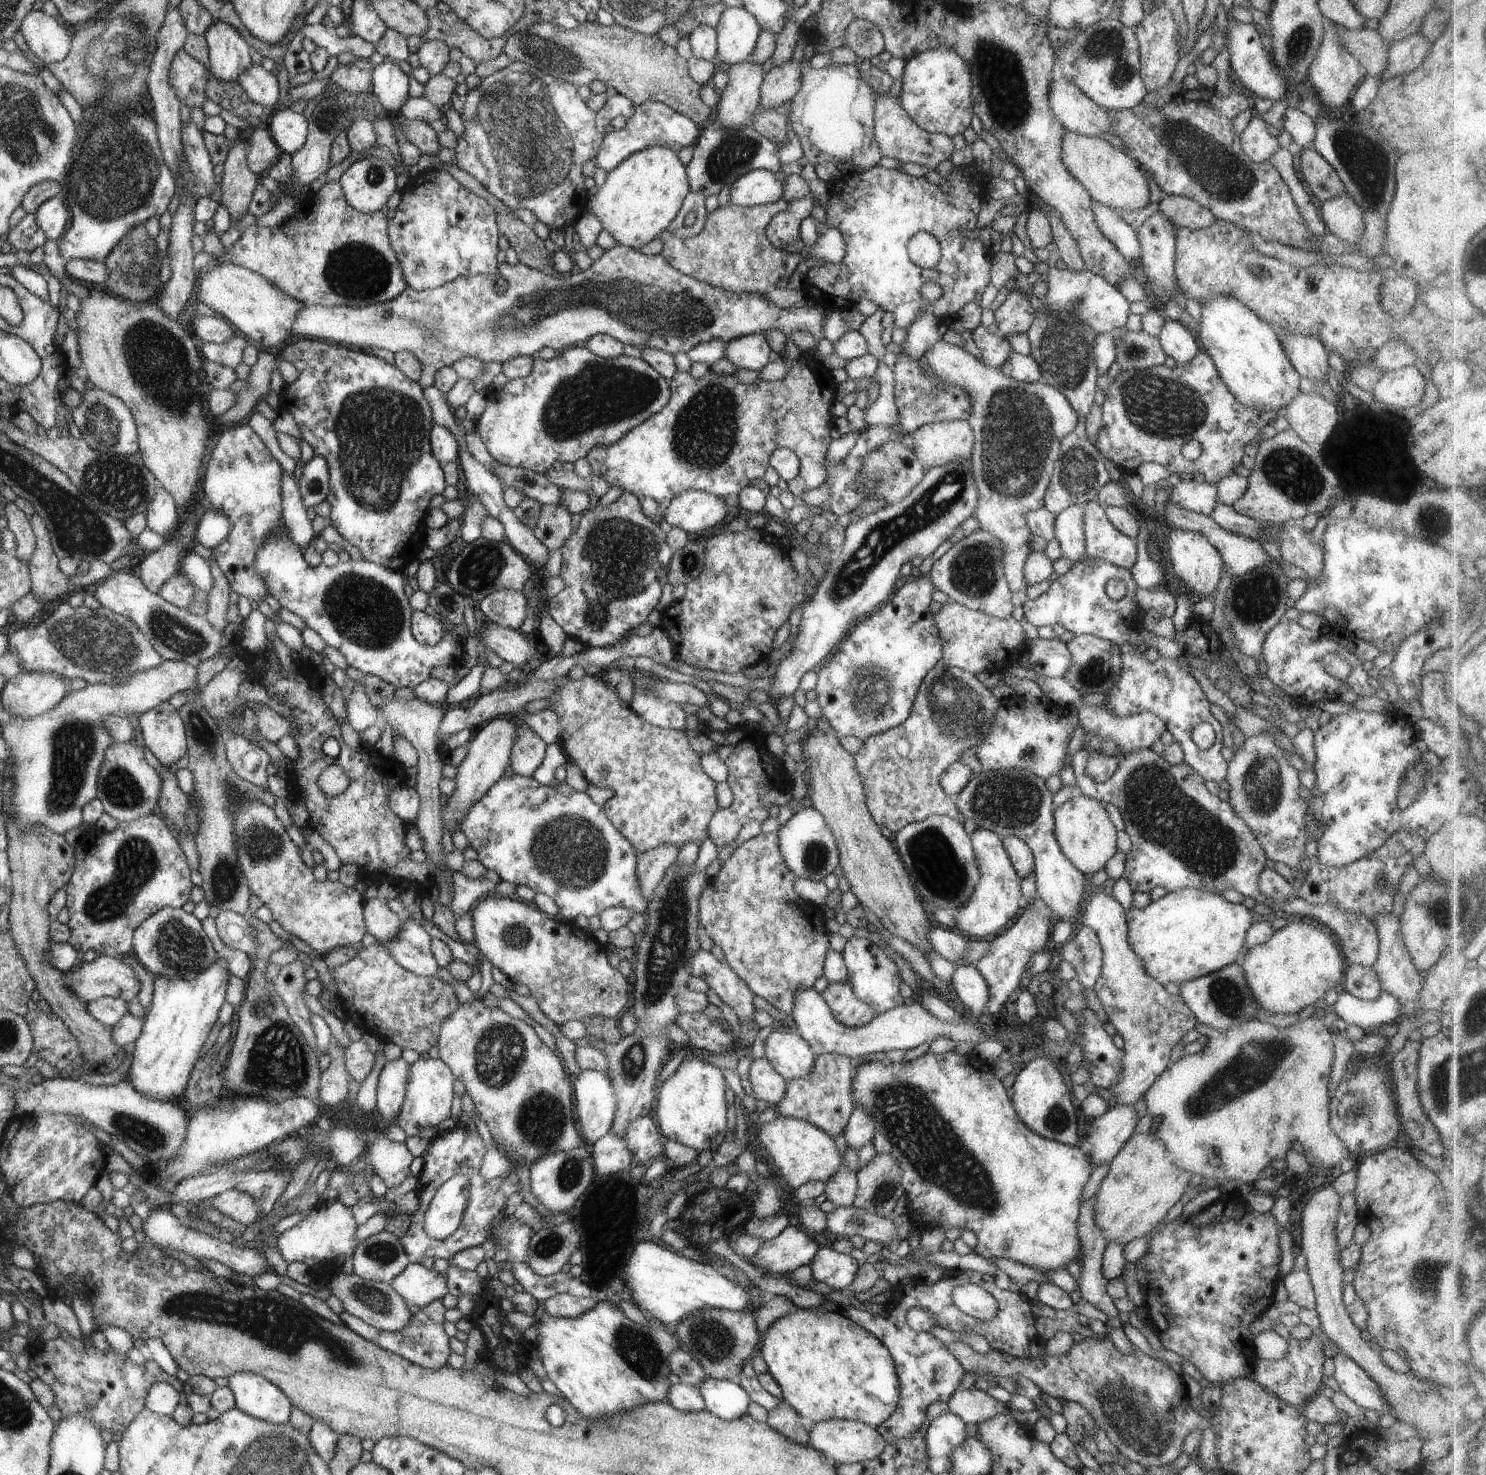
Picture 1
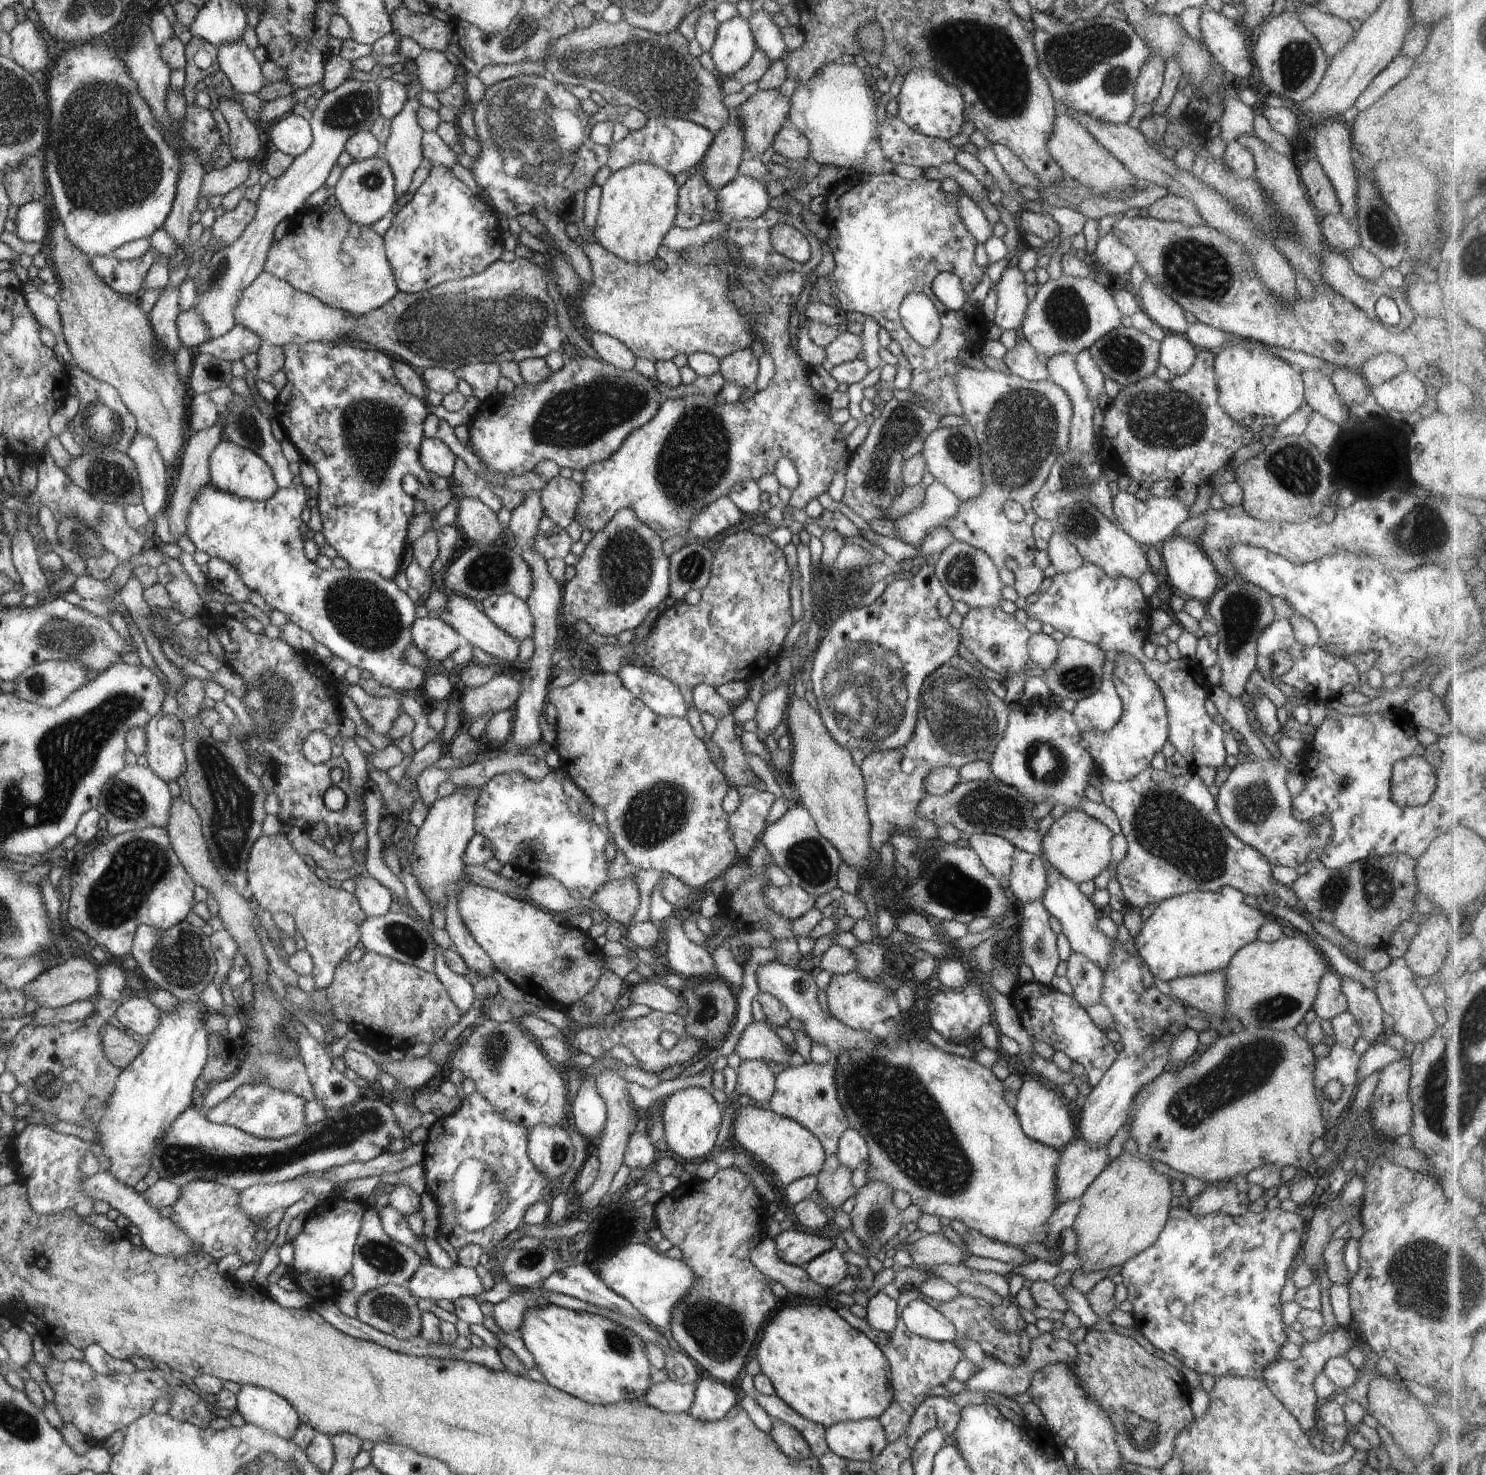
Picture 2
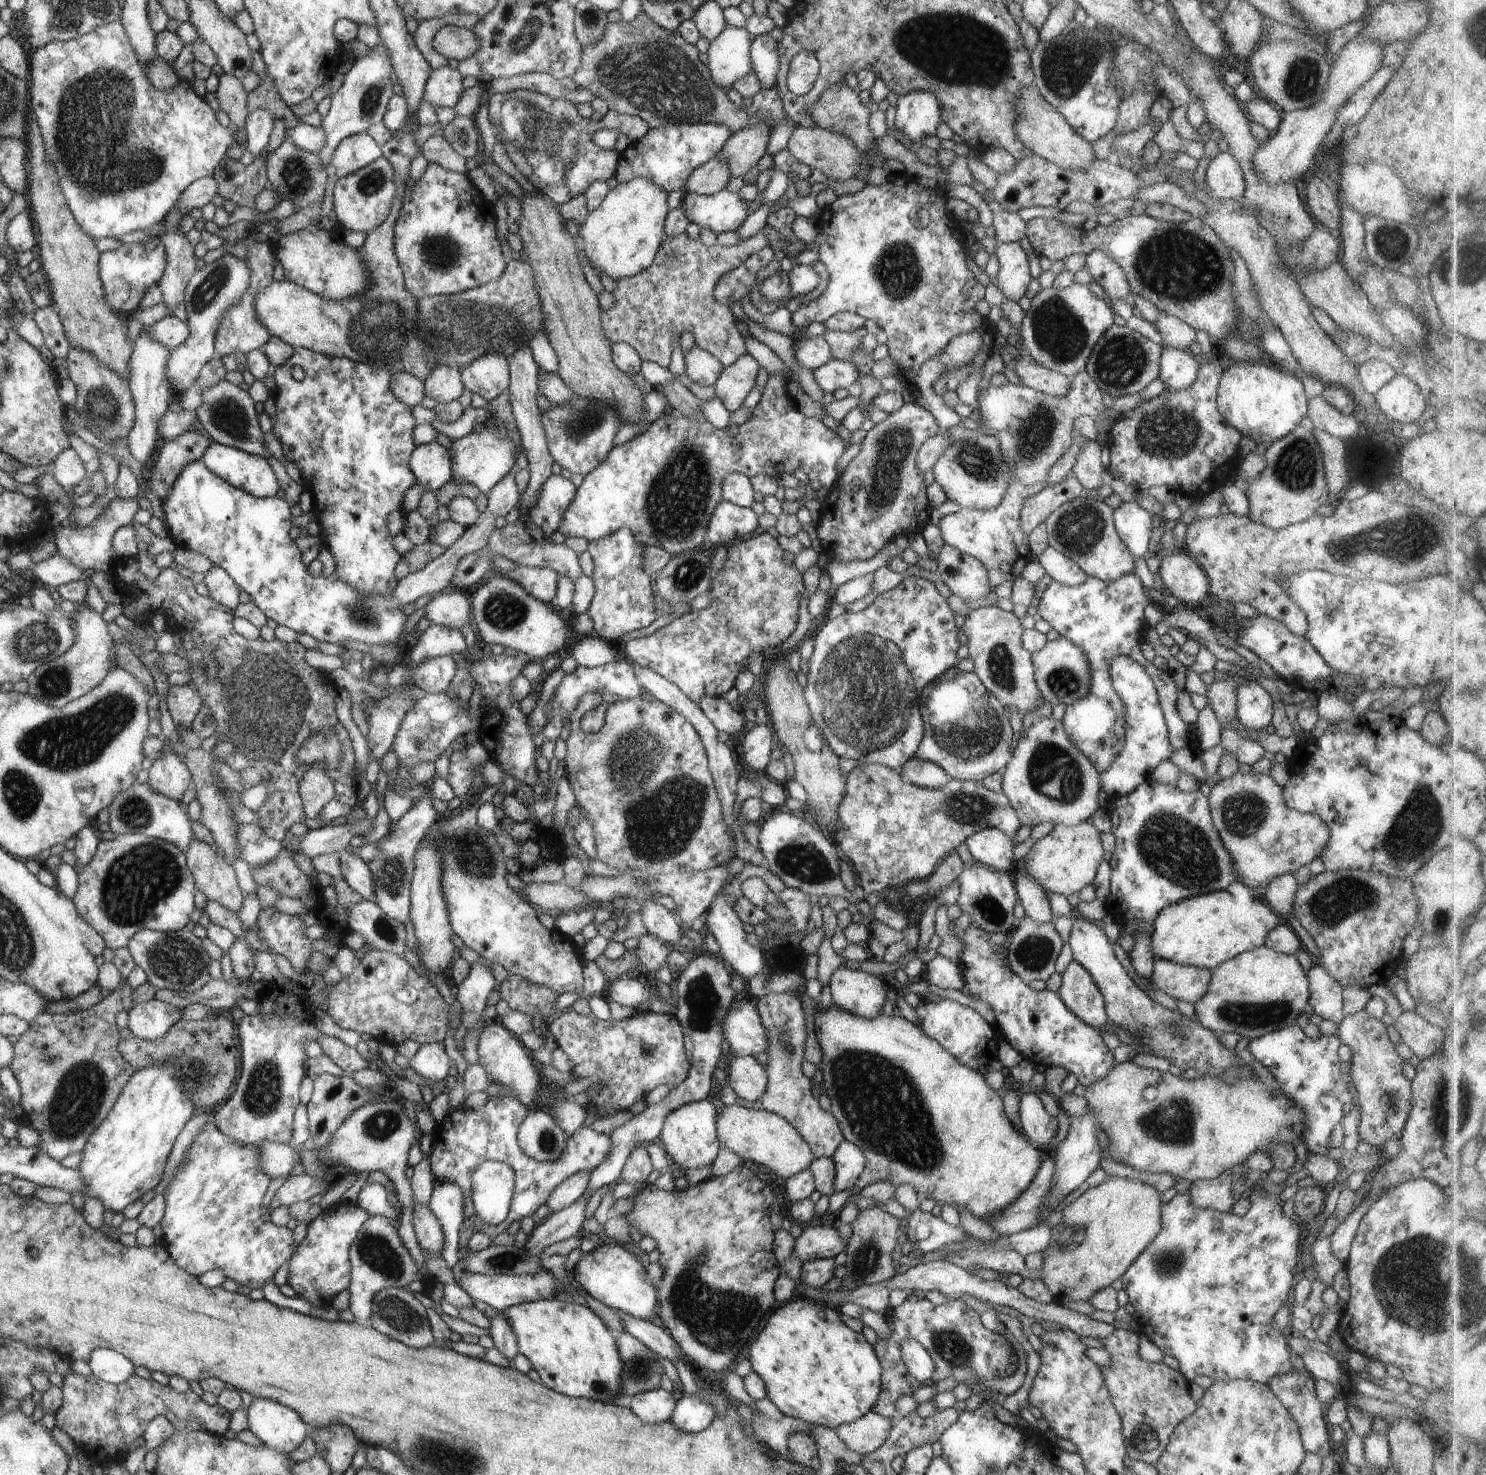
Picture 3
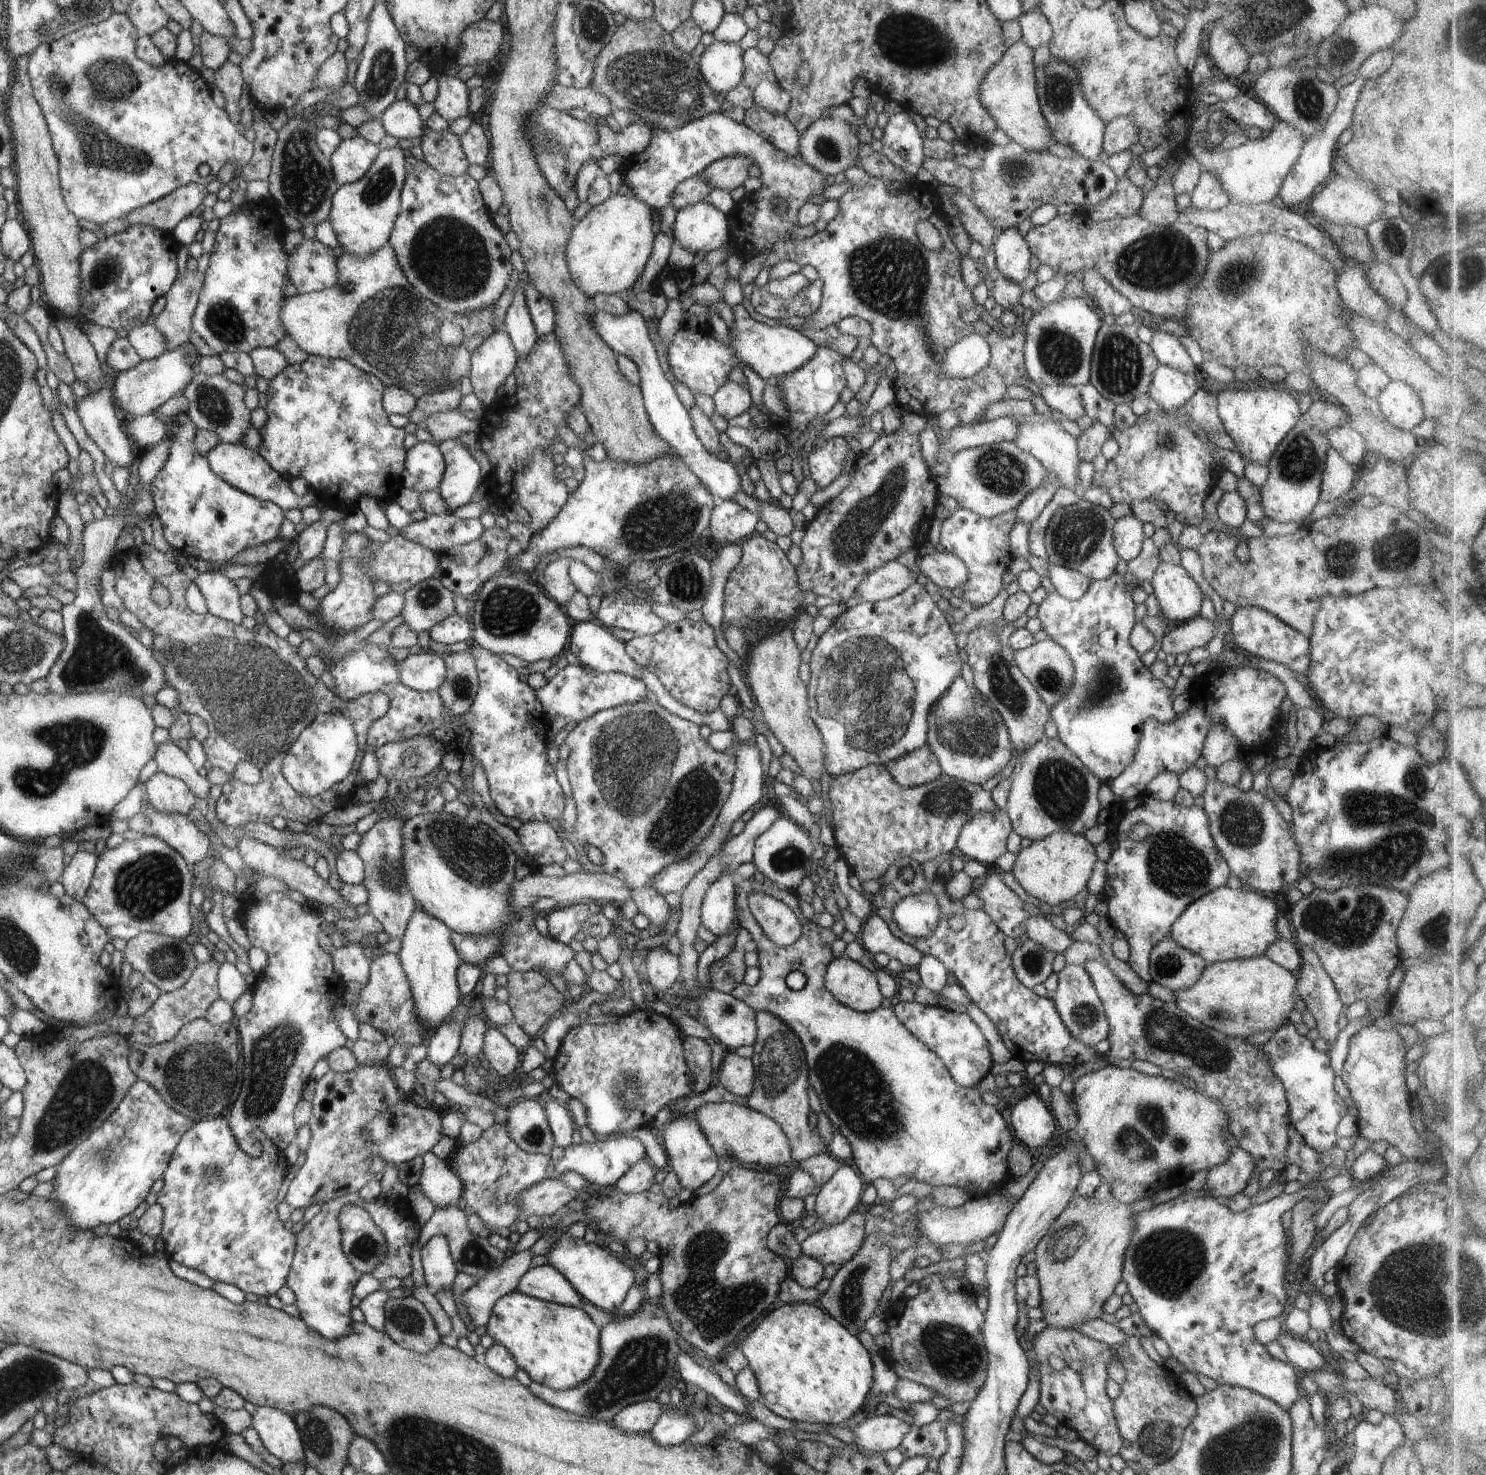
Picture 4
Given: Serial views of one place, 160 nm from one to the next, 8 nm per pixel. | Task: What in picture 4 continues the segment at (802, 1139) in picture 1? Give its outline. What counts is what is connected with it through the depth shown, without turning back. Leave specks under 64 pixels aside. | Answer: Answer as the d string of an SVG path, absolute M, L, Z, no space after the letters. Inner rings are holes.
M708 1103L702 1104L695 1111L693 1117L698 1120L700 1128L704 1128L702 1132L706 1132L706 1138L710 1140L714 1152L718 1156L719 1169L726 1173L735 1167L742 1167L744 1164L758 1164L763 1168L789 1166L794 1162L793 1145L790 1144L788 1136L782 1132L782 1128L778 1126L778 1122L774 1122L772 1118L753 1110L747 1106L739 1106L737 1103Z

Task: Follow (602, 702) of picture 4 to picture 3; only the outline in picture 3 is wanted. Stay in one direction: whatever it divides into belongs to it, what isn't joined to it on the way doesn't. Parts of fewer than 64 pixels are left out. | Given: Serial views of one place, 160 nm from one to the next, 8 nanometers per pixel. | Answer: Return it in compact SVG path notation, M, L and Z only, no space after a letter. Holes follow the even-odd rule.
M627 660L624 662L610 662L606 666L600 666L595 668L586 668L578 666L574 672L566 674L562 678L562 682L554 690L554 694L547 706L552 712L552 716L548 718L548 722L544 728L542 728L543 740L558 740L564 724L570 715L570 710L574 710L574 706L578 704L576 700L582 698L586 692L600 692L602 690L606 694L607 699L611 700L623 700L623 699L632 699L635 697L640 697L640 682L636 680L636 672L634 668L628 664Z

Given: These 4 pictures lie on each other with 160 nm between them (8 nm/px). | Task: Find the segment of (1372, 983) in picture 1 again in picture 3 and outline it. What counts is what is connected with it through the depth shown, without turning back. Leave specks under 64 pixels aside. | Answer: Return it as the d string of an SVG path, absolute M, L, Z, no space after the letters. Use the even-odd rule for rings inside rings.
M1366 1010L1343 1018L1338 1032L1342 1044L1352 1050L1352 1066L1347 1076L1354 1082L1360 1105L1358 1132L1363 1142L1381 1150L1390 1140L1402 1137L1412 1107L1411 1081L1403 1074L1404 1061L1398 1055L1395 1044L1388 1037L1387 1025L1378 1018L1372 1018Z

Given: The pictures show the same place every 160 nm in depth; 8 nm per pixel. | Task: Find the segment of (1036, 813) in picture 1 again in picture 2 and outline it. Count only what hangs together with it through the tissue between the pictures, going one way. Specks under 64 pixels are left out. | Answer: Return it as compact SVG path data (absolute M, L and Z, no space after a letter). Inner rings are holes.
M992 776L984 782L964 778L943 795L926 793L918 803L917 812L930 819L937 826L937 832L948 823L958 828L960 834L967 838L980 833L998 835L1009 840L1016 849L1040 857L1043 854L1042 838L1038 834L1038 822L1032 817L1035 806L1024 794ZM1048 866L1048 886L1042 898L1043 905L1048 912L1060 921L1061 932L1066 935L1071 946L1072 953L1084 955L1093 960L1106 972L1111 959L1111 943L1113 939L1098 929L1099 915L1096 910L1099 907L1099 899L1090 899L1078 889L1079 884L1068 880L1061 875L1054 867Z

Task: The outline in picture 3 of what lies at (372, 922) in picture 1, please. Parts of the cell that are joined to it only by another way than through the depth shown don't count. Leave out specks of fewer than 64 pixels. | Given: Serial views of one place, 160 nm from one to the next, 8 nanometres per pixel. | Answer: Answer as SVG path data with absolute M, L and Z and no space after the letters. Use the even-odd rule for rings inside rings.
M343 851L340 854L342 879L364 900L374 900L374 876L366 862L358 855Z

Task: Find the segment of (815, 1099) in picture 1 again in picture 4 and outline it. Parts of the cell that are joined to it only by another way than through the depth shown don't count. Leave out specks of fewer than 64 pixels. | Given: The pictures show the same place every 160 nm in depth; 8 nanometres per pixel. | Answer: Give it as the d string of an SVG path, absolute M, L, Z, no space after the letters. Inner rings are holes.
M757 1012L756 1025L758 1034L753 1045L754 1056L751 1058L756 1066L756 1082L754 1092L748 1096L747 1107L778 1122L793 1145L794 1161L800 1162L818 1154L833 1156L817 1128L809 1126L808 1064L802 1040L798 1039L794 1030L788 1028L788 1024L784 1024L784 1020L779 1020L778 1016L772 1016L770 1012Z

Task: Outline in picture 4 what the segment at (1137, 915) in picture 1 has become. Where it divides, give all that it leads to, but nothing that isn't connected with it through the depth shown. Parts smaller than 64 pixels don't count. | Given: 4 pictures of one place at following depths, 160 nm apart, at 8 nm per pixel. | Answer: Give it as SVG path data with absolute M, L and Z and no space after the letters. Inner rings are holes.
M1222 886L1212 890L1190 906L1176 918L1176 921L1170 926L1170 938L1180 944L1182 948L1198 954L1208 965L1219 961L1245 960L1256 956L1263 956L1270 944L1278 940L1279 933L1277 930L1278 905L1266 895L1259 894L1248 888L1228 888Z

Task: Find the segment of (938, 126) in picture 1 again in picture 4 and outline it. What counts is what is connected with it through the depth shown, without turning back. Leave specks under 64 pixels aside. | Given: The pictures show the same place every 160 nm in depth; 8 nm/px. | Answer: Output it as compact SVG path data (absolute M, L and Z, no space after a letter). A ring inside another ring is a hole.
M907 109L889 118L890 121L882 134L881 154L902 172L914 176L923 167L924 139L908 113Z

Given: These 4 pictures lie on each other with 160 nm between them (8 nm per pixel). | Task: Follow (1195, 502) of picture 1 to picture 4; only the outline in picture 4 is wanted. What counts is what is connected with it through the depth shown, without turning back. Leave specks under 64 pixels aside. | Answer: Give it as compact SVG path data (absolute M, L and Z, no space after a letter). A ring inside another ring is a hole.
M1129 514L1115 521L1113 544L1120 559L1128 563L1137 558L1145 539L1144 522L1136 516Z

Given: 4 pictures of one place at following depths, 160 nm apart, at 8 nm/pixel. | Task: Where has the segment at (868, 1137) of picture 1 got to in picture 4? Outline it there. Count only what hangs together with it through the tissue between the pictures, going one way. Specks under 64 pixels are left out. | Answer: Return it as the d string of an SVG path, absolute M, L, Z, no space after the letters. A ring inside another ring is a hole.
M846 1160L818 1192L812 1215L820 1218L824 1227L838 1225L864 1205L863 1196L862 1178L851 1161Z

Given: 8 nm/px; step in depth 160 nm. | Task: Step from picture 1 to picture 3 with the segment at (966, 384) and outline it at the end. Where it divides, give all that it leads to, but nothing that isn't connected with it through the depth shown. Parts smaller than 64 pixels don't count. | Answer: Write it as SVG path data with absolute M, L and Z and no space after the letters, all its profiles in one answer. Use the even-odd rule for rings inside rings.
M1086 370L1078 372L1066 396L1050 396L1020 384L996 386L978 390L978 406L973 417L980 428L986 428L992 435L1008 464L1014 466L1010 488L999 506L989 510L966 509L944 516L938 524L944 545L952 546L960 552L970 554L988 570L990 586L996 589L1003 582L1014 582L1022 576L1025 567L1033 561L1029 548L1029 535L1022 530L1020 512L1024 500L1038 494L1046 486L1050 468L1066 454L1072 446L1072 430L1076 418L1087 415L1098 420L1106 408L1102 390L1094 383L1094 378Z

